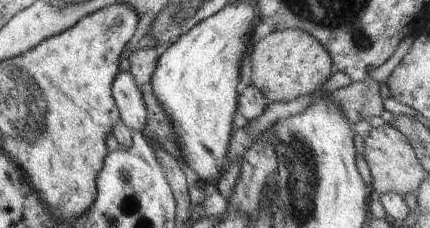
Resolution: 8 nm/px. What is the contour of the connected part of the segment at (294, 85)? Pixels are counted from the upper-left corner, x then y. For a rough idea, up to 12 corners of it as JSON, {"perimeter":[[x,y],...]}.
{"perimeter":[[302,29],[259,37],[251,85],[269,103],[321,89],[331,55]]}

